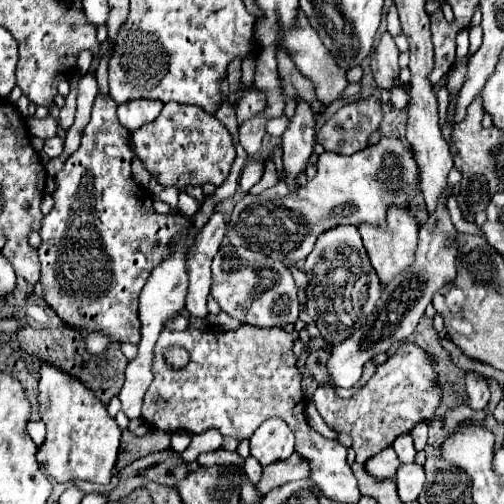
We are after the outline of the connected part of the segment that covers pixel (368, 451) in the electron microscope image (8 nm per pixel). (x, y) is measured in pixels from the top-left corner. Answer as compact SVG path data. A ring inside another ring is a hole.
M403 344L385 364L377 366L373 378L351 398L339 398L329 386L319 386L315 390L315 406L319 406L319 414L331 430L345 432L353 438L357 462L363 464L383 448L391 446L397 436L411 432L417 422L433 416L441 400L441 392L433 378L435 370L431 368L427 354L415 344Z

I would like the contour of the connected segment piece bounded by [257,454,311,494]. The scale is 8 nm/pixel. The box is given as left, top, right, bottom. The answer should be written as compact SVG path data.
M291 454L287 460L279 460L279 464L271 464L263 468L263 478L257 484L261 494L267 494L271 488L279 488L293 480L303 480L311 476L311 468L307 468L305 460Z

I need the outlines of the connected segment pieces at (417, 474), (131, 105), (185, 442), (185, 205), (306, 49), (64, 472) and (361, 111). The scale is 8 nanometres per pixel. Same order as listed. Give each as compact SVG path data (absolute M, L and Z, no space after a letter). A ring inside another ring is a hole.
M411 462L411 464L401 464L397 470L397 490L399 498L403 502L413 502L419 498L421 490L425 484L425 470L423 466Z
M131 100L131 102L119 106L117 116L125 128L135 130L135 128L155 120L159 116L161 108L163 108L163 102L159 102L159 100Z
M175 432L171 434L171 448L175 448L177 452L183 452L191 442L191 434L187 432Z
M179 192L179 202L177 202L177 210L179 210L179 212L183 212L185 216L191 218L191 216L197 212L197 208L199 208L199 204L197 204L189 194Z
M299 12L297 26L295 26L293 30L289 30L289 32L279 40L279 44L291 54L291 58L293 58L295 66L299 68L299 72L301 72L305 78L313 80L315 90L317 90L317 100L319 100L319 102L331 104L331 102L335 102L335 100L341 98L343 90L345 90L347 84L349 84L349 82L347 82L347 72L335 64L333 56L327 52L325 44L319 40L319 34L313 30L313 27L309 24L309 20L307 20L307 16L305 16L303 12Z
M43 364L39 370L39 412L47 426L47 436L43 446L39 446L37 460L47 468L49 476L57 482L87 480L109 484L117 464L121 428L95 394L59 368Z
M375 96L361 102L349 102L339 108L317 132L319 144L337 154L355 154L369 146L371 134L375 134L383 122L383 106Z

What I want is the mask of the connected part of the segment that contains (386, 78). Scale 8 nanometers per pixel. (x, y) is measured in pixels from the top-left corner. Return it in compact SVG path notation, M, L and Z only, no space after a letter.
M385 32L375 48L375 52L371 54L371 70L373 70L373 78L377 82L379 88L391 88L393 86L393 78L395 74L399 74L399 50L391 38L389 32Z

